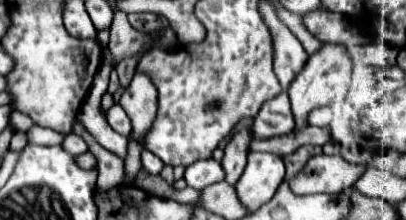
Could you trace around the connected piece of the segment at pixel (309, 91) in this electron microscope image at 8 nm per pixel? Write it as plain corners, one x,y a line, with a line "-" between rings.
323,45
321,51
309,57
301,73
291,81
289,85
289,99
293,107
293,115
297,121
297,129
307,125
307,111
321,107
321,105
331,105
339,93
347,93
349,89
349,79
351,79
351,59
343,55
343,47
327,47

